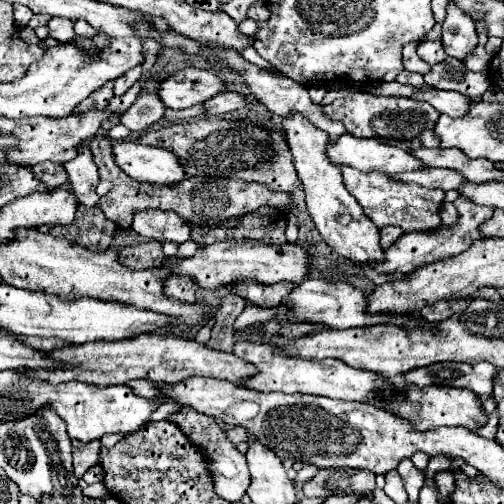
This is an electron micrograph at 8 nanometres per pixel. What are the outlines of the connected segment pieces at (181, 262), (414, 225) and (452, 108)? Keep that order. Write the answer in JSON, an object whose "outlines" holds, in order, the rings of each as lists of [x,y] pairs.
{"outlines":[[[[224,240],[214,242],[202,248],[192,258],[166,258],[170,264],[170,276],[190,276],[202,288],[220,288],[230,282],[238,280],[256,280],[262,284],[276,284],[276,282],[292,282],[300,284],[308,274],[306,250],[300,244],[284,244],[284,246],[268,246],[256,240]]],[[[342,168],[344,184],[348,192],[358,200],[368,218],[378,226],[400,226],[404,232],[434,230],[442,224],[440,206],[444,202],[444,190],[430,190],[418,184],[404,184],[382,172],[360,172],[356,168]]],[[[434,88],[430,92],[416,92],[412,98],[426,100],[436,110],[440,110],[442,114],[448,114],[452,118],[466,116],[468,114],[468,108],[472,106],[472,98],[466,98],[460,92],[452,92],[452,90],[436,90]]]]}

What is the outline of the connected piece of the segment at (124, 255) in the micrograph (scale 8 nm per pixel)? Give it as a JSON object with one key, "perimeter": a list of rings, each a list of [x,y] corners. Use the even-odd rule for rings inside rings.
{"perimeter":[[[140,242],[140,244],[132,244],[132,246],[124,246],[118,252],[118,260],[122,266],[132,268],[132,270],[144,270],[144,268],[156,268],[160,266],[164,260],[160,260],[164,256],[162,252],[162,242]]]}

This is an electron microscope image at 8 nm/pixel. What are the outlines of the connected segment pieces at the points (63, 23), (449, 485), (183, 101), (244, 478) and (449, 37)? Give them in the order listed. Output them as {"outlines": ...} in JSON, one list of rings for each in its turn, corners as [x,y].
{"outlines":[[[[52,18],[48,24],[48,30],[50,30],[50,36],[58,42],[68,42],[68,40],[74,40],[74,22],[72,20],[64,20],[64,18]]],[[[448,470],[448,472],[436,472],[434,476],[436,484],[438,484],[438,490],[442,496],[450,496],[448,492],[454,490],[454,474]]],[[[188,66],[168,76],[160,84],[160,98],[172,110],[184,110],[194,104],[204,104],[228,86],[214,76],[212,70]]],[[[182,408],[180,414],[176,414],[172,418],[172,422],[176,422],[182,432],[194,442],[198,444],[204,452],[206,452],[206,458],[210,460],[210,474],[214,478],[214,488],[216,488],[216,494],[228,502],[240,502],[242,496],[246,494],[246,488],[250,484],[250,474],[248,474],[248,466],[246,466],[246,458],[242,452],[236,450],[236,446],[228,440],[226,436],[226,430],[218,426],[218,422],[206,414],[200,414],[192,408]]],[[[452,2],[448,4],[446,20],[442,22],[442,44],[446,54],[458,60],[464,60],[464,56],[468,56],[478,44],[476,26]]]]}

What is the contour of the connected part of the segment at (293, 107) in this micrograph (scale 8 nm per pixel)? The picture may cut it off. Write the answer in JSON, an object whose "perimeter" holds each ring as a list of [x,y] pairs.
{"perimeter":[[[214,48],[212,54],[216,54],[218,58],[222,58],[232,70],[236,70],[236,72],[240,74],[240,78],[244,80],[244,84],[250,86],[250,92],[252,92],[252,94],[254,94],[254,96],[256,96],[256,98],[258,98],[268,110],[272,110],[274,114],[278,114],[278,116],[282,116],[282,118],[286,118],[286,116],[290,116],[290,114],[302,114],[302,116],[306,116],[314,126],[322,128],[322,130],[330,136],[330,140],[338,140],[340,134],[346,134],[344,124],[340,124],[338,120],[332,120],[332,118],[324,116],[322,106],[320,106],[320,104],[314,104],[314,102],[310,100],[306,86],[296,84],[294,80],[288,80],[288,78],[274,78],[268,70],[258,68],[258,66],[246,62],[238,52],[224,50],[224,48]]]}

